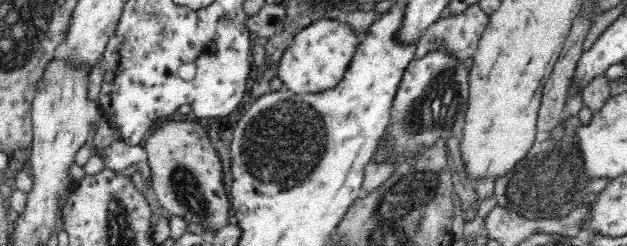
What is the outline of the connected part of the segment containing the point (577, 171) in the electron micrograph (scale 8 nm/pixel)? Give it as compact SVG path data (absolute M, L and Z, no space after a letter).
M574 115L563 120L560 140L551 139L551 135L537 136L524 158L495 177L498 204L533 221L562 218L576 209L586 198L586 186L592 181L592 176L585 171L585 156L579 145L582 127L580 118Z

